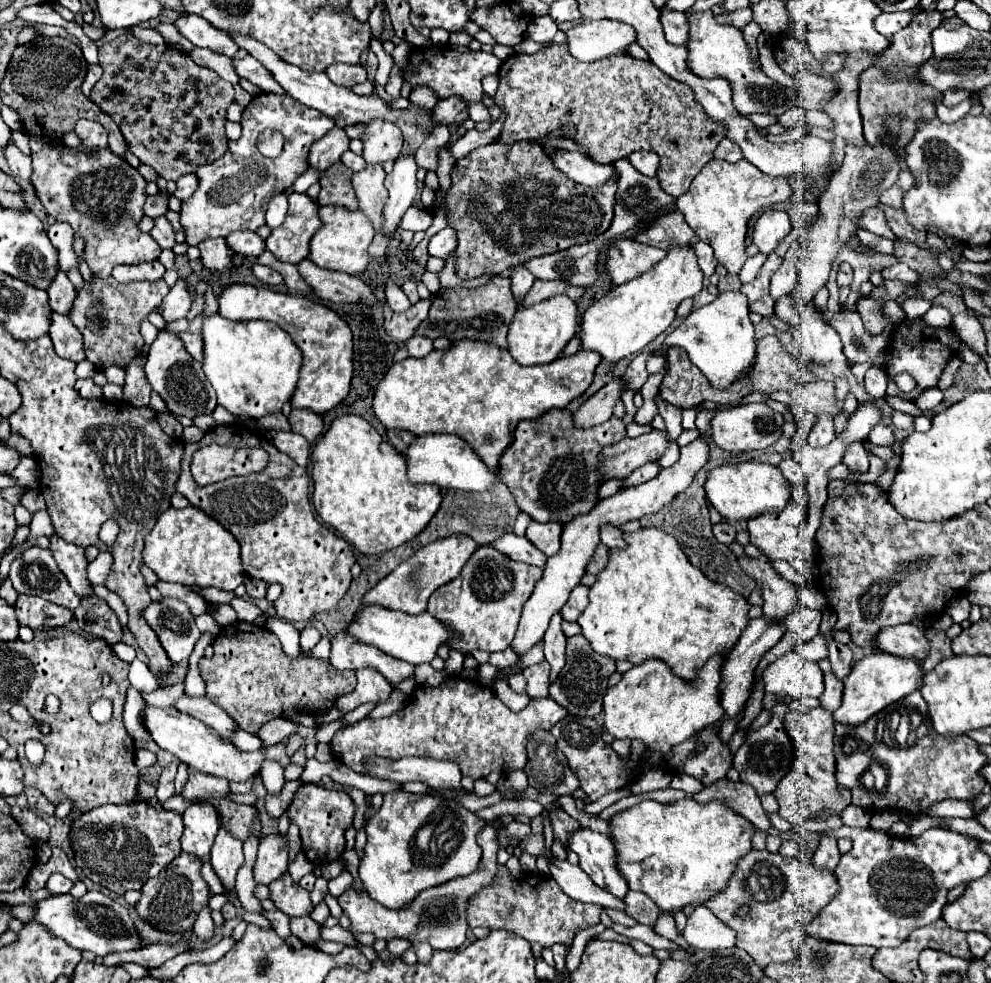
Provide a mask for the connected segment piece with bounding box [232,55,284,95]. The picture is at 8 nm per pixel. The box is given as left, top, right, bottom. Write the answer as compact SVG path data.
M246 55L244 59L234 59L232 57L232 65L238 77L248 79L250 83L254 83L256 87L260 87L264 93L278 93L282 95L282 87L278 87L278 83L274 83L274 77L254 59L250 59L250 55Z

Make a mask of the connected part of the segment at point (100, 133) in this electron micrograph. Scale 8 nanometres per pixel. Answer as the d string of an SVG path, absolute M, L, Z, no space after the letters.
M78 121L76 127L74 127L74 133L80 137L82 145L86 149L104 149L108 147L106 143L106 129L100 125L100 123L94 123L94 121Z

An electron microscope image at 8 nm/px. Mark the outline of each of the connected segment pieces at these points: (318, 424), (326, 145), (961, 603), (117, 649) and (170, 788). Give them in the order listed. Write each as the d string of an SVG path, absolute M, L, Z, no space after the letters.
M292 409L288 421L290 421L290 429L294 433L300 433L302 437L306 437L310 443L314 443L320 437L322 427L324 427L320 415L312 413L308 409Z
M334 127L334 131L330 131L330 135L324 135L318 143L314 143L314 147L310 147L308 153L308 167L316 169L318 173L324 173L332 163L336 163L340 159L340 155L344 151L348 151L348 137L344 133L344 129Z
M962 595L958 599L952 599L946 607L946 611L950 613L950 617L954 619L954 623L962 623L964 619L968 619L970 615L970 601Z
M116 643L116 645L112 645L112 651L114 651L114 655L116 655L118 659L122 659L122 661L126 661L126 663L132 663L134 657L136 657L136 649L130 647L130 645L126 645L126 643Z
M172 761L170 765L164 767L164 771L162 771L160 779L158 779L158 785L156 785L156 789L158 789L156 797L160 801L166 801L166 799L170 799L174 795L174 775L176 775L176 769L178 769L178 761Z

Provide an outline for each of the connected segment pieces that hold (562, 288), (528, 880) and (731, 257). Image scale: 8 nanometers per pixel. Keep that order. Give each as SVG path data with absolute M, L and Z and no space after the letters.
M536 279L534 285L530 287L530 291L524 295L522 299L522 307L530 307L534 303L540 303L548 297L554 297L554 295L560 295L560 293L566 293L570 285L566 285L564 281L544 281L544 279Z
M498 867L494 881L470 897L466 907L466 921L470 929L490 927L512 931L526 939L532 945L534 955L540 957L542 947L552 947L554 943L570 947L578 931L600 923L600 913L602 909L598 905L586 905L570 899L550 877L528 875L516 881L510 877L506 867Z
M710 159L702 171L694 177L686 195L676 199L676 207L684 213L686 223L692 227L696 237L714 249L714 255L728 273L738 273L746 261L746 233L748 219L758 215L768 203L786 201L792 195L790 183L782 177L762 175L746 159L738 163L726 163L720 159Z

